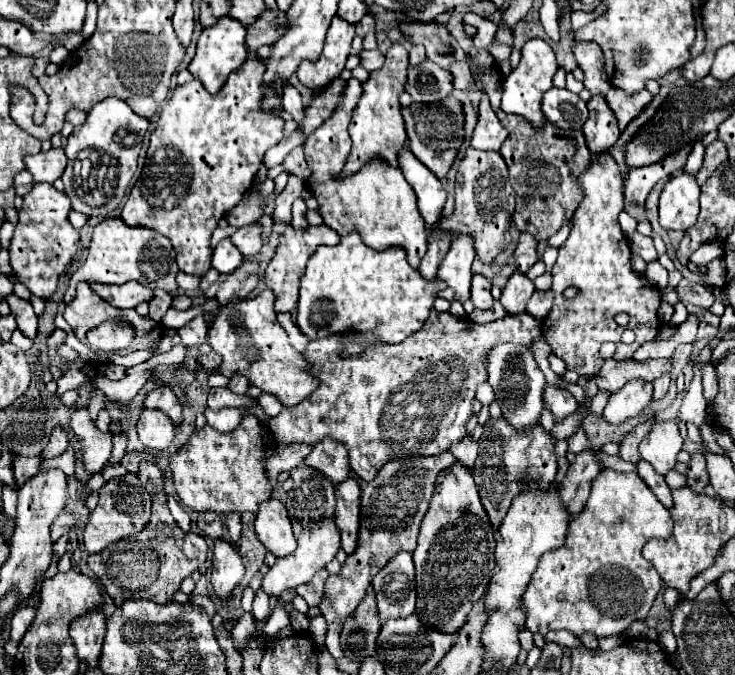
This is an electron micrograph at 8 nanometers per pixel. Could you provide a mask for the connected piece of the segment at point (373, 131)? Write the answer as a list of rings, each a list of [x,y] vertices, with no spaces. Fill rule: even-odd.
[[[395,44],[387,52],[383,68],[371,72],[369,80],[363,84],[363,96],[353,112],[353,124],[349,126],[353,148],[345,168],[337,174],[339,178],[353,176],[375,156],[379,156],[391,166],[399,166],[399,152],[407,144],[407,132],[403,126],[401,104],[399,104],[399,94],[403,92],[405,80],[407,80],[407,50],[403,44]]]

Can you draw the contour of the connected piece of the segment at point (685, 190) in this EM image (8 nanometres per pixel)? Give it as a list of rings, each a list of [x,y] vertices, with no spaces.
[[[695,174],[673,176],[659,198],[659,222],[665,230],[687,230],[699,214],[699,184]]]

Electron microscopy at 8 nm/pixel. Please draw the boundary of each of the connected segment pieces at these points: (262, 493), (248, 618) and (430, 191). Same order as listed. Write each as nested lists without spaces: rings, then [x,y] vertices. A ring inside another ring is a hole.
[[[245,416],[245,420],[233,432],[217,432],[205,426],[191,434],[187,446],[179,448],[169,458],[169,468],[173,472],[173,482],[177,496],[183,506],[195,512],[253,512],[257,514],[259,504],[267,500],[273,492],[265,476],[265,460],[275,452],[275,440],[269,436],[267,428],[255,416]]]
[[[243,614],[243,618],[237,622],[237,626],[235,626],[233,632],[231,632],[233,642],[235,642],[235,644],[249,642],[249,634],[253,632],[253,626],[255,626],[255,618],[253,618],[253,614]]]
[[[403,148],[403,152],[401,152],[401,170],[417,194],[419,212],[421,212],[423,220],[427,222],[427,226],[435,224],[441,218],[443,206],[447,200],[447,192],[445,192],[443,184],[439,182],[439,178],[435,174],[431,174],[425,168],[425,164],[419,164],[419,160],[415,160],[415,156],[409,152],[409,148]]]

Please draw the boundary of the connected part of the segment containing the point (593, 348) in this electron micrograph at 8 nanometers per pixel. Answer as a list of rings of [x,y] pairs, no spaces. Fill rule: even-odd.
[[[593,156],[593,164],[587,172],[583,172],[583,176],[579,176],[579,184],[585,196],[575,210],[573,230],[567,242],[559,248],[559,258],[551,270],[555,302],[543,318],[543,336],[553,354],[559,356],[569,370],[575,370],[579,376],[593,378],[603,366],[603,358],[599,354],[603,342],[617,344],[613,360],[629,360],[643,342],[657,338],[661,326],[661,292],[657,286],[651,286],[645,276],[631,270],[629,240],[617,222],[617,216],[623,210],[623,178],[613,156]],[[569,286],[579,290],[573,300],[565,300],[561,296],[561,292]],[[619,312],[629,314],[631,320],[627,328],[637,336],[629,346],[619,342],[625,330],[615,322]]]

